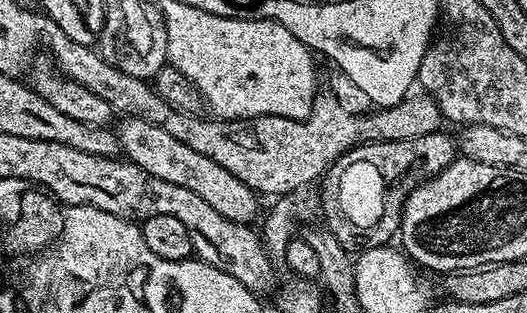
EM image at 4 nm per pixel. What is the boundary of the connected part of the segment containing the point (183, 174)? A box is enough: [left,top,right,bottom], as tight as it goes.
[114,117,257,225]

